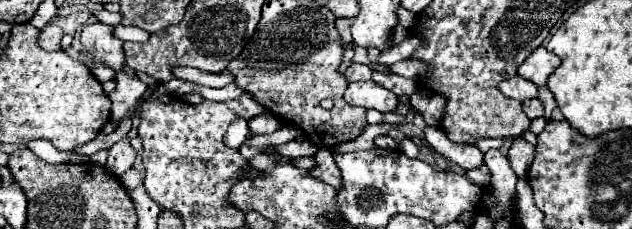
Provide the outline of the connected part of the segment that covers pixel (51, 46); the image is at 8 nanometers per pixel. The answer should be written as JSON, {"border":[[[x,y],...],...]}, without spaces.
{"border":[[[46,24],[42,30],[40,30],[40,36],[38,36],[38,44],[40,48],[52,52],[52,50],[60,50],[60,40],[62,40],[62,28],[58,24]]]}

